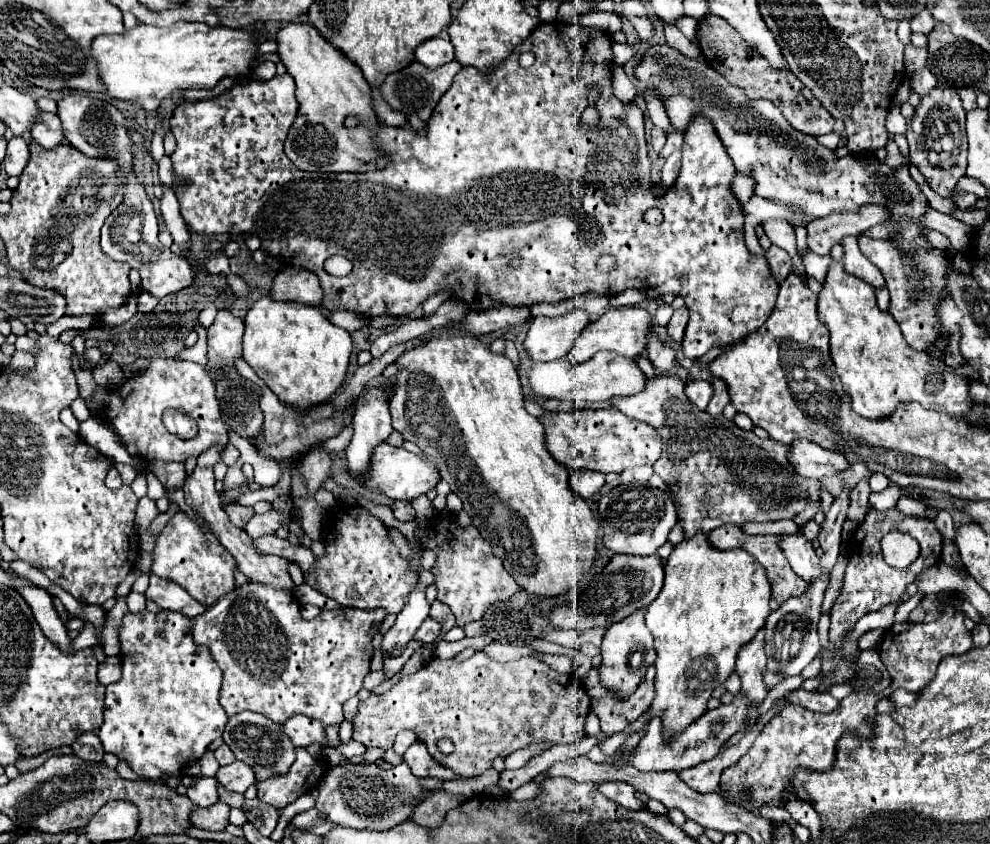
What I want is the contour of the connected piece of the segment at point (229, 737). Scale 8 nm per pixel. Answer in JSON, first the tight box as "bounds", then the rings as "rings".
{"bounds":[223,711,295,781],"rings":[[[243,711],[243,713],[229,717],[229,723],[225,725],[223,741],[233,749],[237,759],[241,759],[243,763],[247,763],[255,769],[255,775],[259,781],[267,779],[273,773],[287,773],[291,763],[295,761],[295,751],[293,751],[295,745],[281,731],[281,727],[253,711]]]}

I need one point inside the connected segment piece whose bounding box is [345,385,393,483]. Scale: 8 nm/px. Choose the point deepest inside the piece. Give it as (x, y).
(371, 421)

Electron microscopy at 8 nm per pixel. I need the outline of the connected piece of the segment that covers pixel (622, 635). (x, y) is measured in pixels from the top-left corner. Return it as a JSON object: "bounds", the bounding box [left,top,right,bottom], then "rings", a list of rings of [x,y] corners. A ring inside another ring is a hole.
{"bounds":[599,609,655,699],"rings":[[[639,609],[637,613],[625,617],[625,621],[613,623],[601,643],[601,655],[603,655],[603,663],[599,667],[599,675],[601,675],[601,683],[619,693],[627,699],[629,695],[633,695],[633,691],[637,689],[637,685],[643,681],[645,671],[649,665],[653,665],[655,661],[655,647],[653,647],[653,635],[649,633],[645,619],[643,619],[643,611]]]}

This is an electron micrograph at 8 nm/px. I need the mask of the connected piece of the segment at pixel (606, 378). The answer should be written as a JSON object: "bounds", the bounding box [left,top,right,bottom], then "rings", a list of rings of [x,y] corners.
{"bounds":[529,351,645,401],"rings":[[[609,351],[595,353],[585,363],[571,363],[557,359],[549,363],[533,363],[529,367],[529,389],[539,399],[567,399],[567,401],[607,401],[613,395],[633,395],[645,387],[645,375],[635,359],[627,359]]]}

